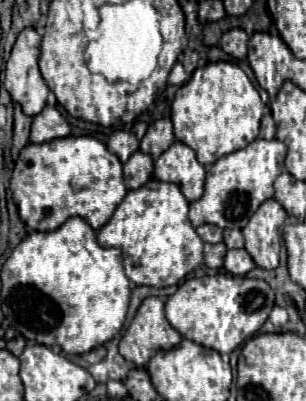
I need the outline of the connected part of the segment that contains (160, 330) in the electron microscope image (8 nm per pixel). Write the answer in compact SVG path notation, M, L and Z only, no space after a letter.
M146 297L138 307L130 327L120 339L120 355L136 367L146 363L158 353L176 347L182 341L180 333L166 321L164 303L158 297Z

